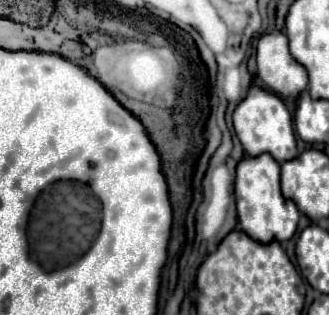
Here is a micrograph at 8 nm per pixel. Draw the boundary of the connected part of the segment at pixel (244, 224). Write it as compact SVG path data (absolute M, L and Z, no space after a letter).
M259 154L255 158L245 156L237 164L235 174L235 200L237 200L237 216L241 228L257 242L285 242L289 240L299 222L297 206L281 194L279 188L279 162L271 158L271 154Z

